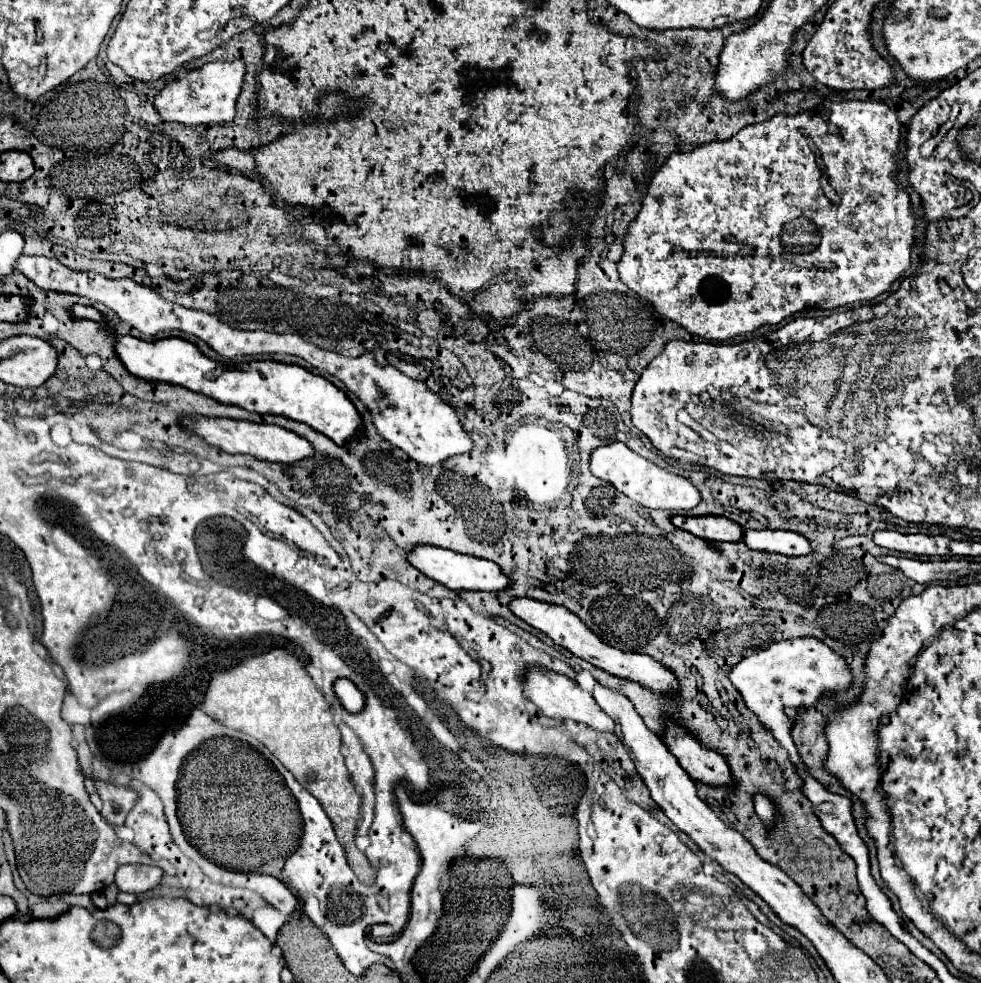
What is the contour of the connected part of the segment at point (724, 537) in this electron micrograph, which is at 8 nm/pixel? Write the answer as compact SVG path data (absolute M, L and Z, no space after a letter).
M672 516L672 524L704 540L716 540L716 542L742 540L742 528L734 524L730 518L722 518L722 516L698 516L698 518Z

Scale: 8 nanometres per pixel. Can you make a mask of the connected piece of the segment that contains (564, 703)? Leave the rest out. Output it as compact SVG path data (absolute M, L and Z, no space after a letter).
M528 668L524 676L524 696L532 700L544 716L556 718L556 720L574 720L578 724L586 724L598 732L614 732L614 720L608 718L606 712L596 704L590 692L582 690L574 680L568 676L544 670L544 668Z

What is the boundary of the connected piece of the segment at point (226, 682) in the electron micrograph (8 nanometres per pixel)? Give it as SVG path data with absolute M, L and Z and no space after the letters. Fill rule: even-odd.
M274 648L266 654L244 658L238 666L212 674L204 704L200 708L224 726L260 740L284 764L284 768L294 774L294 778L326 810L334 824L336 836L346 850L348 864L356 872L358 880L372 886L376 882L376 870L354 844L360 818L360 794L356 792L350 772L344 766L344 756L340 752L340 730L334 724L330 704L314 686L302 662L284 648Z

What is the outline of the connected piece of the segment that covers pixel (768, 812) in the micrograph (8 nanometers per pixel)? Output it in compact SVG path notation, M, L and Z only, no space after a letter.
M756 794L754 796L754 808L756 808L756 814L764 820L764 824L772 824L772 818L776 814L776 808L772 806L772 802L766 796Z

